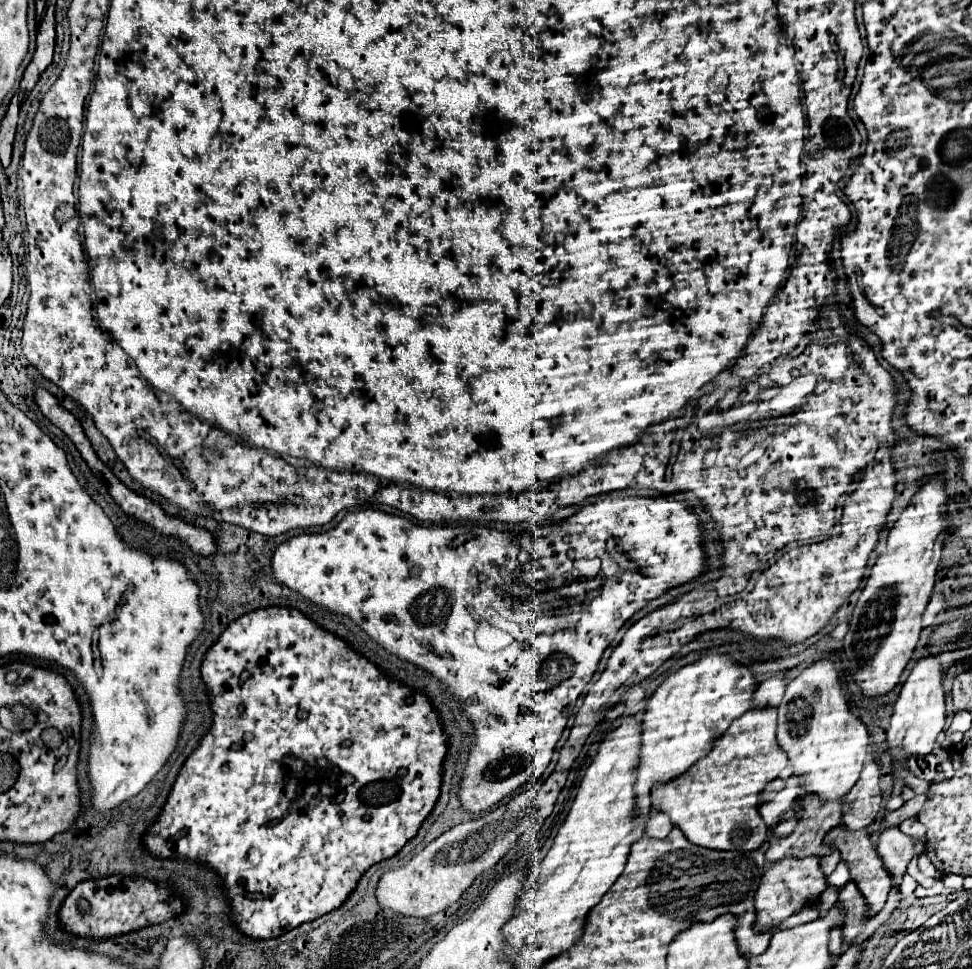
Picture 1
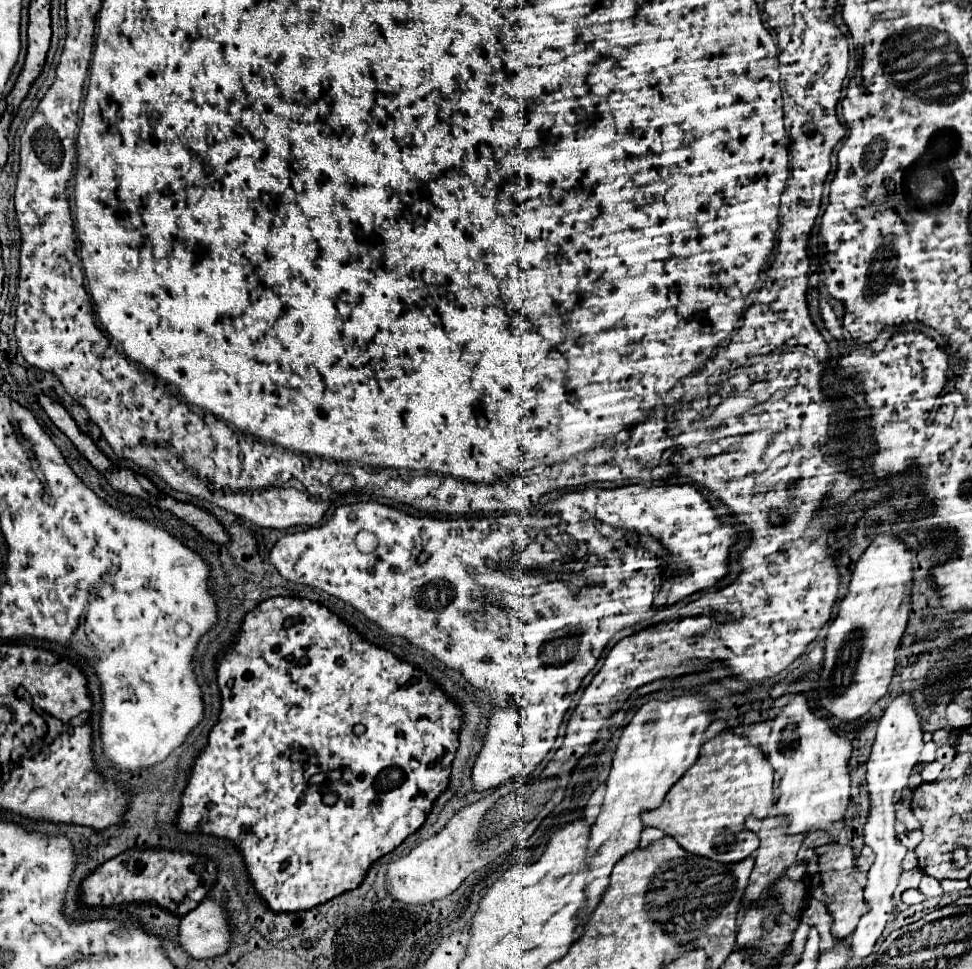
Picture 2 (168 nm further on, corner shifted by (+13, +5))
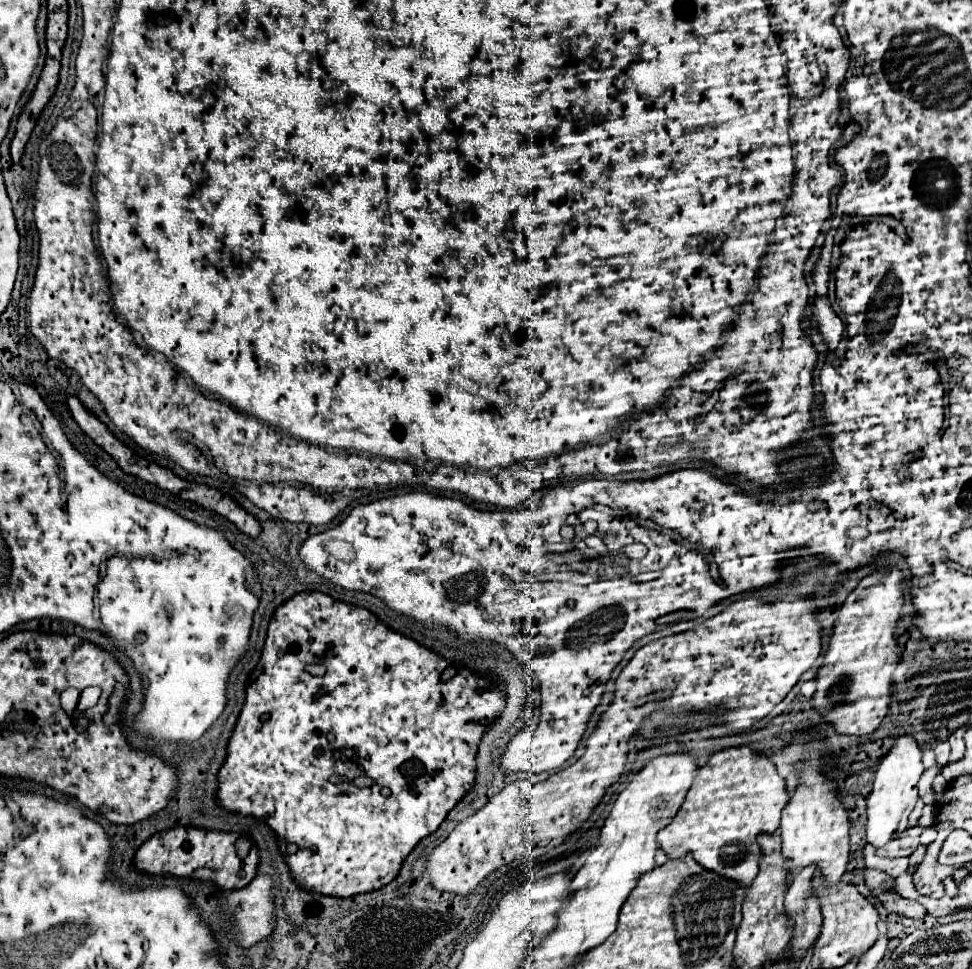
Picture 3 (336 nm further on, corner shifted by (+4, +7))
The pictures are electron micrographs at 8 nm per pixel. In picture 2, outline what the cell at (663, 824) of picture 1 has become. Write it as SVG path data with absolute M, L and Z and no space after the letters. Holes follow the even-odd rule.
M647 827L647 829L643 829L643 835L641 835L641 849L645 849L647 845L651 845L653 841L657 841L657 839L661 839L665 833L663 831L659 831L659 829L651 829L651 827Z

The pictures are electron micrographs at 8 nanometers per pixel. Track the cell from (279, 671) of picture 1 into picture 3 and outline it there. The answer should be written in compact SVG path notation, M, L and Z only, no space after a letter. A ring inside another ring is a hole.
M304 591L284 601L272 615L268 623L268 635L258 661L260 675L246 689L246 699L236 721L236 727L230 735L226 759L218 771L218 791L216 801L230 813L244 817L254 817L264 821L278 839L280 853L288 857L288 869L294 883L308 891L330 897L352 897L358 893L368 893L388 885L404 861L404 857L414 849L414 845L434 833L440 823L446 819L448 811L464 797L464 793L474 783L476 773L476 749L482 733L488 725L500 717L504 709L504 687L470 673L468 669L454 667L450 661L438 657L430 649L418 645L416 641L394 633L384 623L380 623L368 609L346 605L334 601L330 595L320 591ZM306 665L324 665L324 677L314 677L306 671Z

